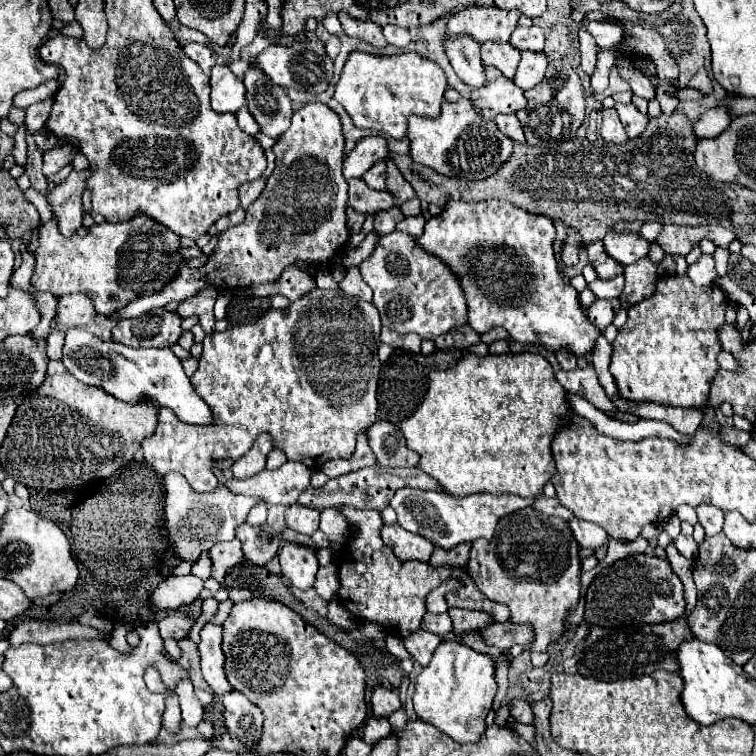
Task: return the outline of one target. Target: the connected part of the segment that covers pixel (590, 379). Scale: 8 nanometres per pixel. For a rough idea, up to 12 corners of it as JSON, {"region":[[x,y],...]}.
{"region":[[592,366],[556,372],[556,380],[604,414],[616,410]]}

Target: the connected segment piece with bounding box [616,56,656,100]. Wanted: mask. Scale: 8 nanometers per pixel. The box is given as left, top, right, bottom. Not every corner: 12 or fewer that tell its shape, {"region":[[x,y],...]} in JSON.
{"region":[[616,56],[620,76],[634,94],[656,98],[656,88],[646,76],[630,68],[630,60]]}

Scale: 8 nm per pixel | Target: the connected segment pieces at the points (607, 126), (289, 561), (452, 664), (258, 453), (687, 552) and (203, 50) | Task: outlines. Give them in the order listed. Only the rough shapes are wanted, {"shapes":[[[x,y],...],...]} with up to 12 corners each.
{"shapes":[[[615,108],[603,109],[599,130],[608,143],[628,137]],[[286,542],[282,574],[292,586],[314,586],[320,564],[310,548]],[[444,640],[418,674],[420,720],[478,742],[494,658]],[[260,434],[252,448],[234,462],[232,472],[244,480],[264,470],[274,450],[270,434]],[[684,534],[674,540],[674,546],[684,558],[694,560],[698,544]],[[188,42],[184,54],[210,76],[218,58],[210,46]]]}

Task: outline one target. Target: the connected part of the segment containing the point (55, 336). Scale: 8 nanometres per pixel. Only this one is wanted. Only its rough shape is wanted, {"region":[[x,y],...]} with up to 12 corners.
{"region":[[54,328],[48,336],[50,360],[62,360],[64,330]]}

